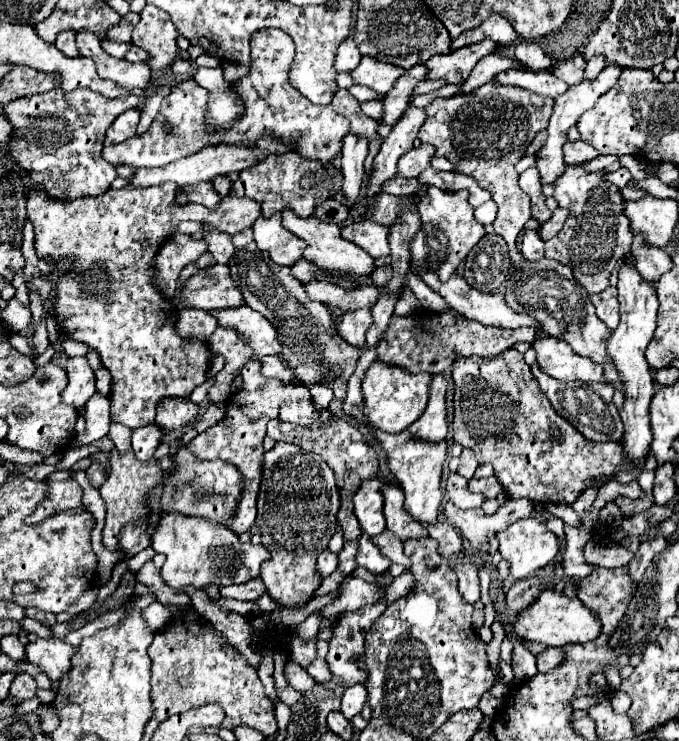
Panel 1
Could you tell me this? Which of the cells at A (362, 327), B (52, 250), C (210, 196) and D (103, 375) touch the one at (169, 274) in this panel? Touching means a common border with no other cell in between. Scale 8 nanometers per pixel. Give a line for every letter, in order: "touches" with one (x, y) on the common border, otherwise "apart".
A: apart
B: touches (154, 276)
C: apart
D: apart

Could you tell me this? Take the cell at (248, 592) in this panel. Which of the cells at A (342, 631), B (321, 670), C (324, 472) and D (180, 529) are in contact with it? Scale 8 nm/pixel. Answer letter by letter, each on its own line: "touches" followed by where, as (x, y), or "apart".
A: apart
B: apart
C: touches (263, 584)
D: touches (239, 583)

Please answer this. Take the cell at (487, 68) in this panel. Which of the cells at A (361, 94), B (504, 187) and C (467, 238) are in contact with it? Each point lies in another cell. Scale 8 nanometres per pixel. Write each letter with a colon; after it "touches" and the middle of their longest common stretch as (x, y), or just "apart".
A: apart
B: touches (478, 87)
C: apart

